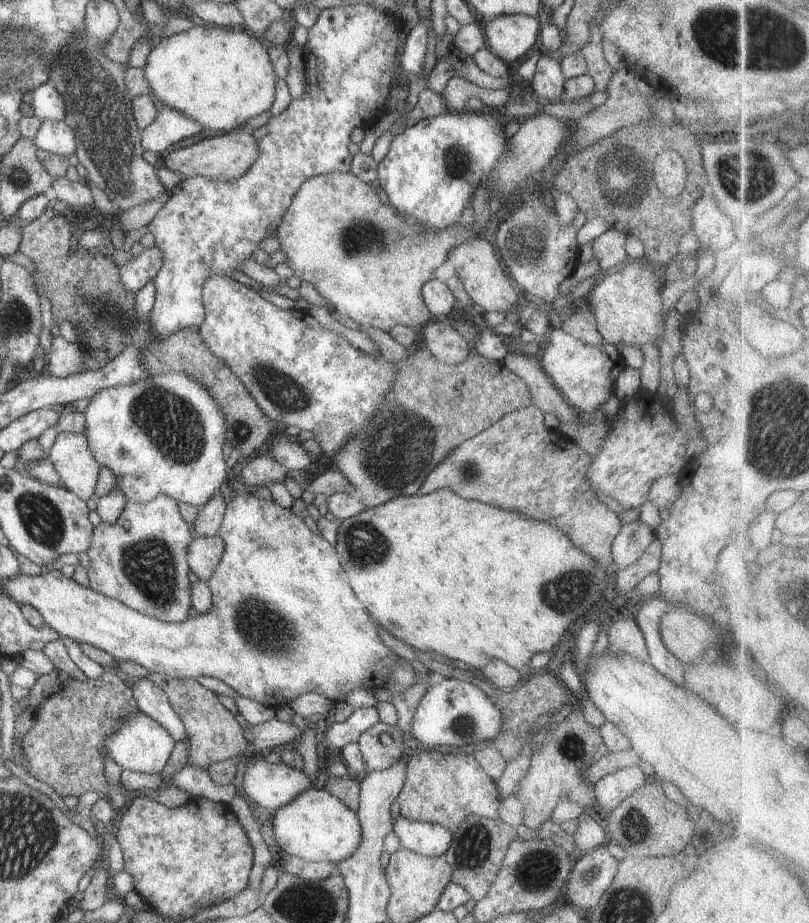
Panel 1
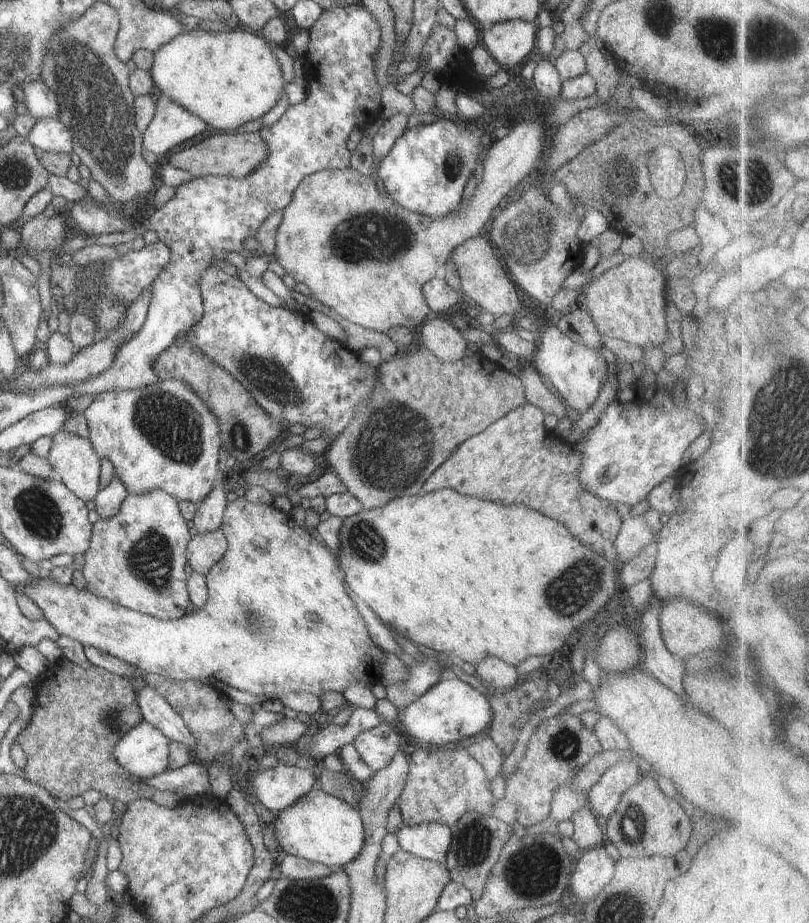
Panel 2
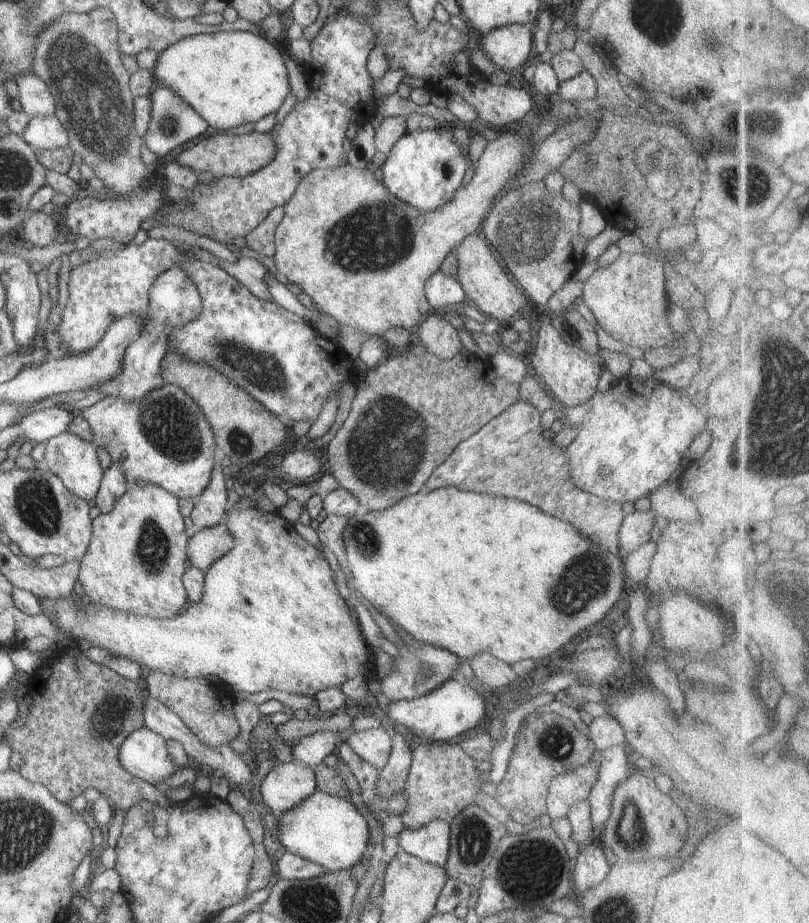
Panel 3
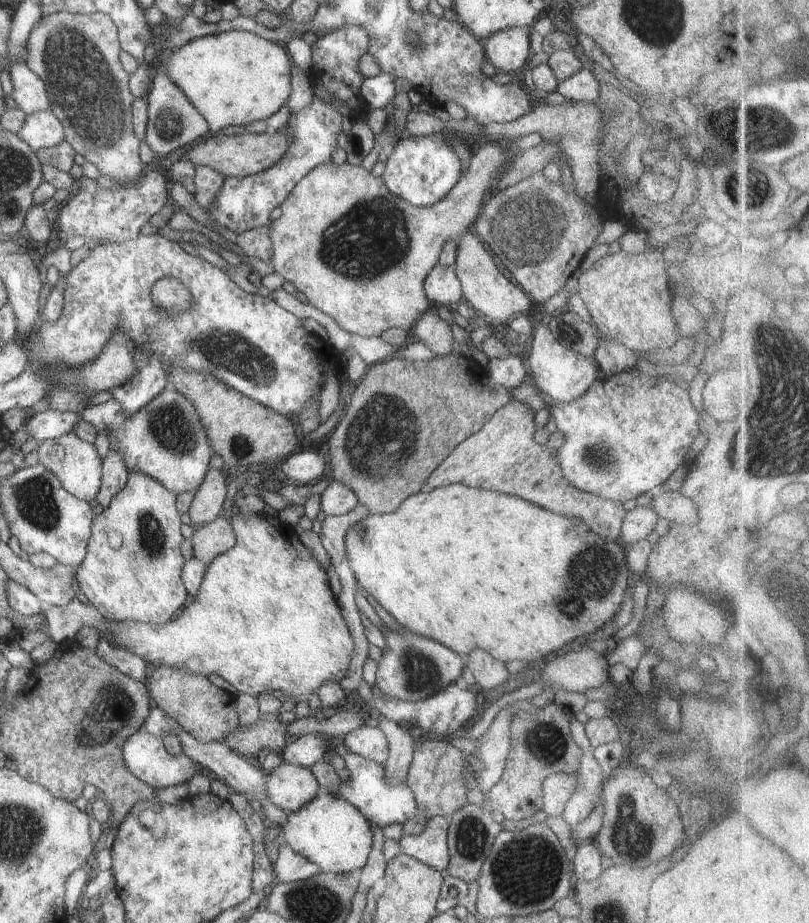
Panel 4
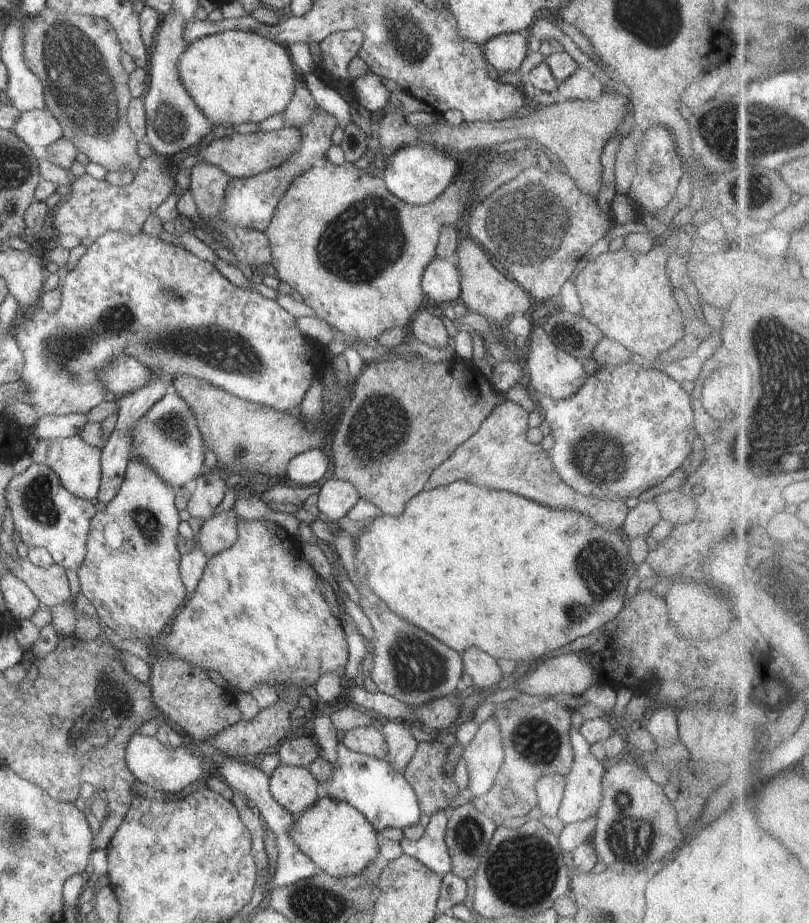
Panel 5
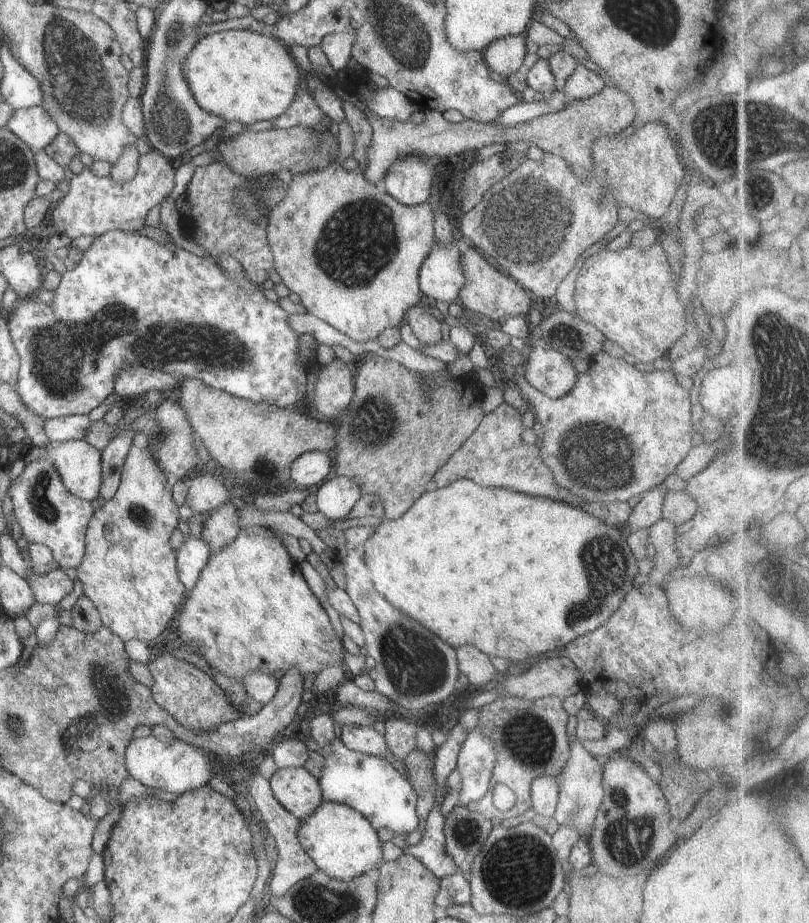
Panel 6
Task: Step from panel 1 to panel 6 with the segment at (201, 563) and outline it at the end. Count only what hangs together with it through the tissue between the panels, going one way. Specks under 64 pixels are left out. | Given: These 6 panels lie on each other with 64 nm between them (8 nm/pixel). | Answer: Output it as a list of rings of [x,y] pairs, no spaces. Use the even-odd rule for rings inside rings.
[[[231,501],[226,502],[206,515],[202,540],[208,542],[217,552],[222,550],[226,544],[233,542],[240,530],[237,508]]]

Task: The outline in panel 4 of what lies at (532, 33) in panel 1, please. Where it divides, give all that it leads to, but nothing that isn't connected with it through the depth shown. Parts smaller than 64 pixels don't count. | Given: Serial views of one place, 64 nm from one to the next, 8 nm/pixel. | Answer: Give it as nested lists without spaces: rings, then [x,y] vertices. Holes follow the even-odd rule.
[[[508,28],[482,41],[487,61],[496,71],[512,73],[522,70],[530,59],[531,28]]]

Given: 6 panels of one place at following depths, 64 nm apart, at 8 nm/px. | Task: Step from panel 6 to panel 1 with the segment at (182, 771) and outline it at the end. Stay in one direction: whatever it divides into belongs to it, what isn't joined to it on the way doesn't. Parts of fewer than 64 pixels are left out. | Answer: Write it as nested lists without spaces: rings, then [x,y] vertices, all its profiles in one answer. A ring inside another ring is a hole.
[[[136,711],[123,721],[117,722],[117,727],[105,736],[104,748],[116,763],[123,769],[139,773],[159,773],[166,766],[177,741],[162,723],[148,716],[144,711]]]

